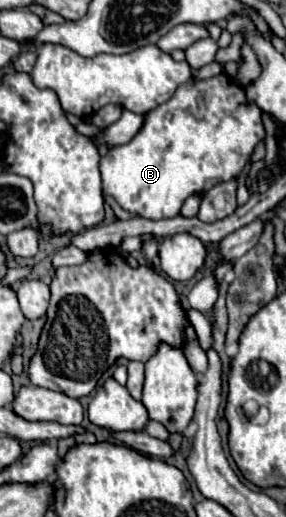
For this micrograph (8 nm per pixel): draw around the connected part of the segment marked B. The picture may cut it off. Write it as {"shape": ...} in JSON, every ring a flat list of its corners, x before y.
{"shape":[[217,75,207,81,191,79,183,83,169,101,145,114,143,129,129,143,111,147,109,153,101,157,103,193,111,195,121,209,139,217,153,221,177,217,189,195,207,193,217,183,235,177,261,139,265,139,261,111,247,103,243,89,231,77]]}

